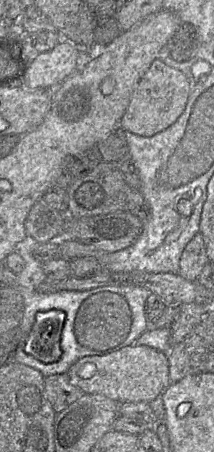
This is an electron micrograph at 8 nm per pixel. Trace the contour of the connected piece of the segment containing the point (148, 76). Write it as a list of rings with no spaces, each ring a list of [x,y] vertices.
[[[161,57],[156,58],[136,86],[130,104],[121,118],[120,126],[136,135],[153,136],[177,121],[189,98],[190,85],[186,75],[178,69],[164,63]]]

